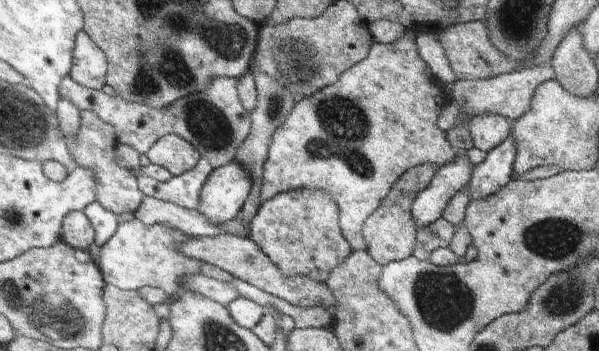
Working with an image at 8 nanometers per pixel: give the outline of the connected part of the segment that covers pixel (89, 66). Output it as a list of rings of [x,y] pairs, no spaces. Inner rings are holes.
[[[84,31],[78,32],[75,44],[73,65],[68,76],[83,87],[102,89],[108,72],[106,55]]]

